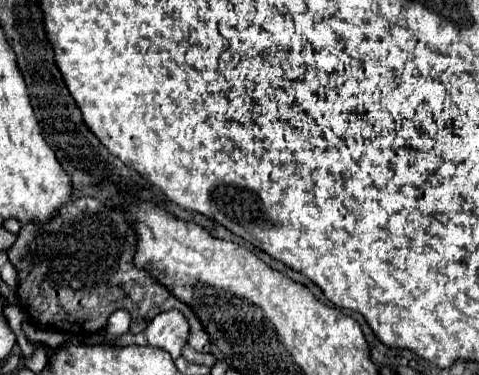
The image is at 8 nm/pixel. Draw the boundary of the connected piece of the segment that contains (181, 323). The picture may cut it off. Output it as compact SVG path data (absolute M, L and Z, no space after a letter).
M173 309L159 313L143 333L121 335L119 345L155 345L167 349L171 357L177 359L181 355L181 347L187 343L187 337L189 337L189 323L181 311Z

